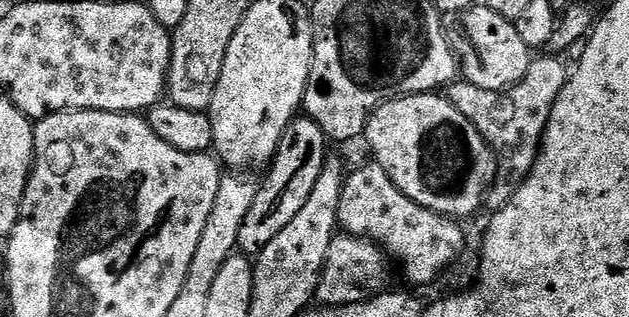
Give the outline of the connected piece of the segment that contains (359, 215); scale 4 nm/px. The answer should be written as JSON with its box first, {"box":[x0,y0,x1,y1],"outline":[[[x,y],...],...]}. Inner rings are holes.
{"box":[337,161,465,287],"outline":[[[369,161],[358,171],[348,172],[337,221],[348,234],[371,239],[383,248],[386,256],[397,258],[406,281],[417,287],[435,282],[465,251],[465,231],[461,228],[464,226],[448,215],[440,215],[411,201],[375,161]]]}

